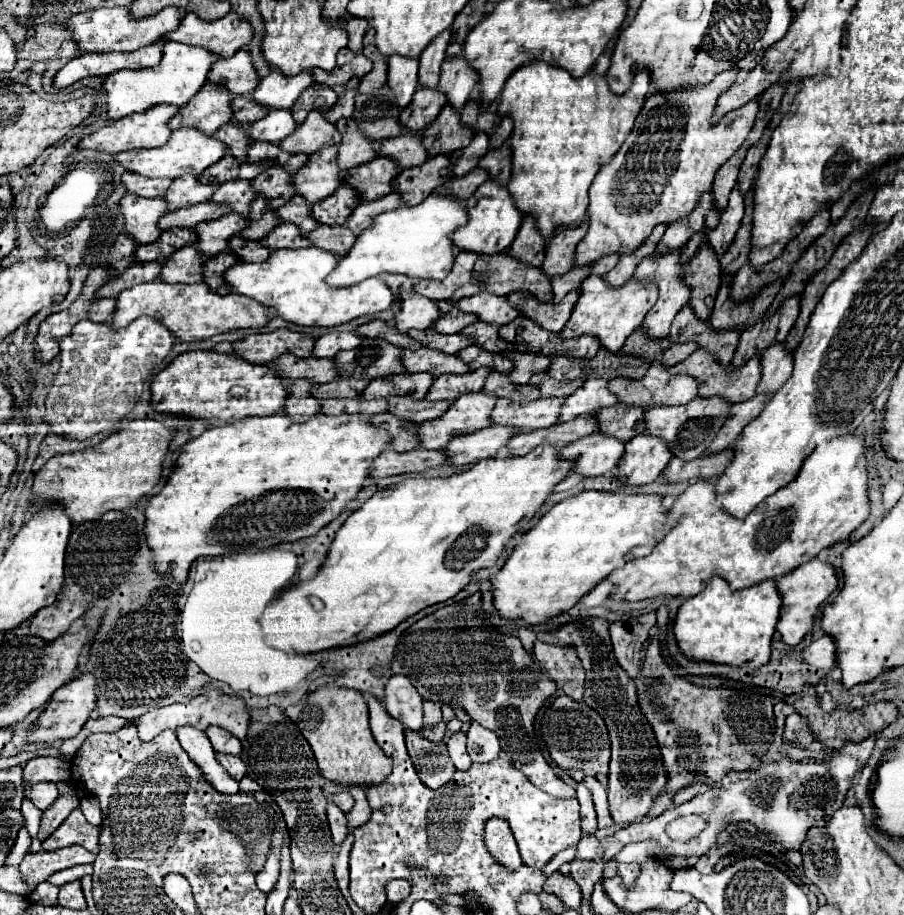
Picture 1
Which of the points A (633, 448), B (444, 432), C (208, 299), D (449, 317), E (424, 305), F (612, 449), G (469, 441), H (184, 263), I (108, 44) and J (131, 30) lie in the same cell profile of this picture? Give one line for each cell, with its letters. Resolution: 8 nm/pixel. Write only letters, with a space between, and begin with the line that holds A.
A
B
C
D
E
F
G
H
I J

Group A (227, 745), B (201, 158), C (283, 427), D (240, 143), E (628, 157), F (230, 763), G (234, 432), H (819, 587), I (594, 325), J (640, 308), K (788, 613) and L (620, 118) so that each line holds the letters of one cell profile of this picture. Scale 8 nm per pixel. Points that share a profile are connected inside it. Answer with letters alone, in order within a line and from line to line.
A
B
C G
D
E
F
H K
I J
L

